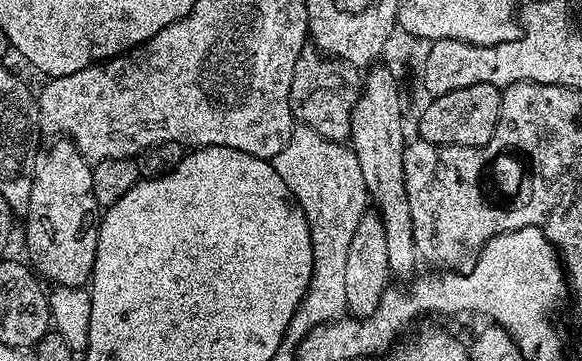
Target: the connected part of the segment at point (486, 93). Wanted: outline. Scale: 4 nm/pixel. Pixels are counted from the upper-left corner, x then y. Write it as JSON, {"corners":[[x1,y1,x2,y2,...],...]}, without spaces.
{"corners":[[476,84,434,96,417,120,416,135,432,144,482,148,493,137,501,117,502,89,495,84]]}

